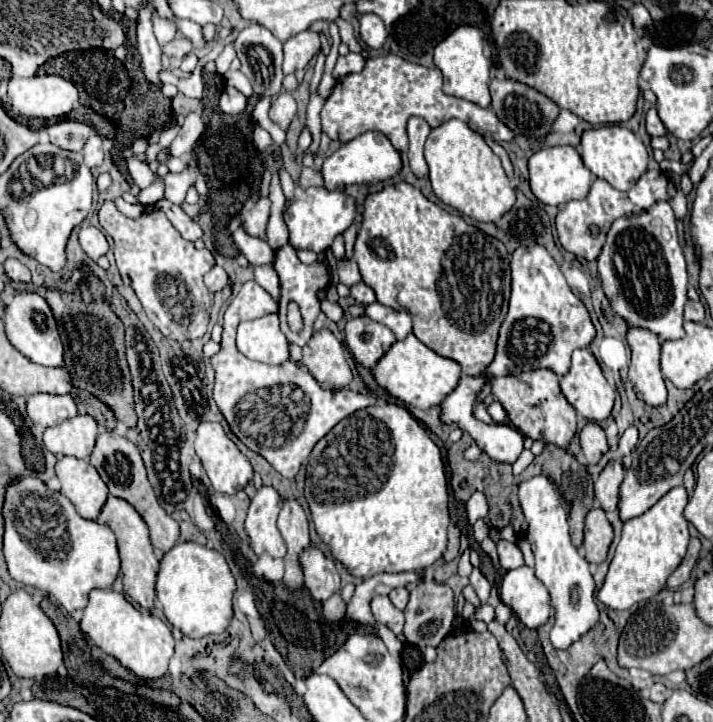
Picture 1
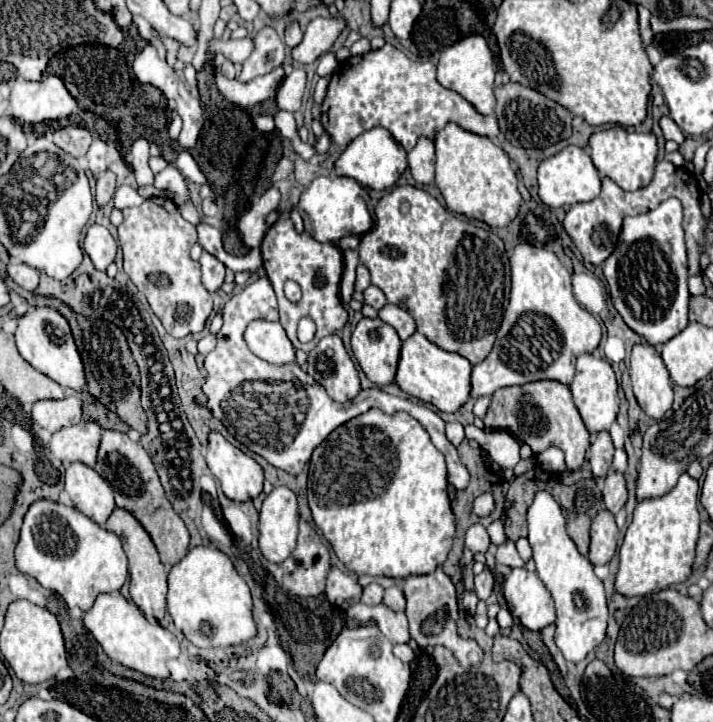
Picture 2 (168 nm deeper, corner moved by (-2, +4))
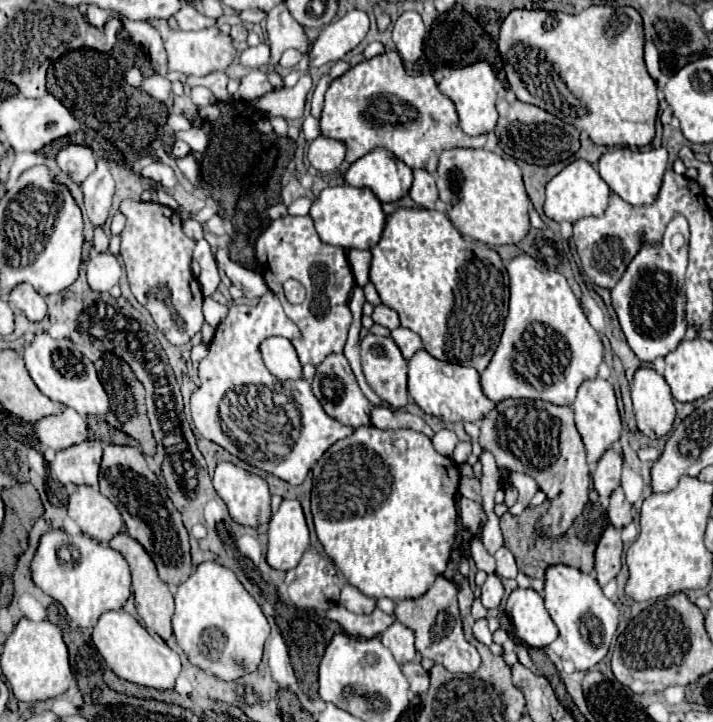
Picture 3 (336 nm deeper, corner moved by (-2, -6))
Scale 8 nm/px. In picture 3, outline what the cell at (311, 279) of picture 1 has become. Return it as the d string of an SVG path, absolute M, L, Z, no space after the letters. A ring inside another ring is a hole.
M283 216L275 220L255 244L257 262L269 290L281 300L285 314L303 332L301 340L293 340L301 364L319 366L323 358L331 352L343 352L347 342L347 332L351 326L349 294L355 286L347 254L339 246L323 244L315 232L313 220L309 216ZM285 280L299 280L307 288L307 300L293 306L283 296Z

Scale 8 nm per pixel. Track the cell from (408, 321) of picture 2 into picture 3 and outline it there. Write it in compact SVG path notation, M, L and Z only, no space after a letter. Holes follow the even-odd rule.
M397 326L395 330L391 330L391 338L397 342L397 346L405 358L411 358L421 348L421 338L415 332L411 332L409 328Z

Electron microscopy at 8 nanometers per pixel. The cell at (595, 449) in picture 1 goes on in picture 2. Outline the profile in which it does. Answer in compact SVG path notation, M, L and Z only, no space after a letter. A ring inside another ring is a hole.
M599 432L593 438L591 448L587 452L587 460L591 464L595 478L607 476L607 472L611 468L611 460L613 460L613 442L611 442L611 436L607 432Z

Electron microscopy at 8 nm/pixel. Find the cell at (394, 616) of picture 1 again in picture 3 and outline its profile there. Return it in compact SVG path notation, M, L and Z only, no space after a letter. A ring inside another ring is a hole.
M401 622L391 624L391 626L381 634L381 642L391 650L393 658L395 658L399 664L411 662L411 660L415 658L413 632L411 632L405 624L401 624Z

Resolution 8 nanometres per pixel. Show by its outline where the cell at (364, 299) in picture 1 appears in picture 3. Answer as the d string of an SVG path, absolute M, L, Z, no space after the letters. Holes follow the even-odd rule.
M379 304L379 306L375 306L375 310L373 310L373 322L377 322L377 324L381 324L381 326L385 326L385 328L397 328L399 326L399 318L397 318L397 312L395 310L391 310L391 308L387 308L387 306L383 306L383 304Z

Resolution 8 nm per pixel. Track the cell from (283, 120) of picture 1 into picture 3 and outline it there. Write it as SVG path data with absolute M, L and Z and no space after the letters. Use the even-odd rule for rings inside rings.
M311 76L299 78L299 82L293 88L277 88L271 90L267 96L251 100L257 108L261 108L267 116L283 116L287 120L303 118L305 108L305 96L311 88Z

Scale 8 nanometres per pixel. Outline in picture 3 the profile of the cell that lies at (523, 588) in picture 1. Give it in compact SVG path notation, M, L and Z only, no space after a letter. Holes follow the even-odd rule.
M517 588L509 594L507 598L507 616L511 618L511 624L513 624L513 630L515 630L515 636L525 642L527 646L533 646L533 648L545 648L547 644L551 644L555 638L557 638L557 626L555 622L551 620L549 612L545 610L543 606L543 600L541 596L533 590L533 588Z

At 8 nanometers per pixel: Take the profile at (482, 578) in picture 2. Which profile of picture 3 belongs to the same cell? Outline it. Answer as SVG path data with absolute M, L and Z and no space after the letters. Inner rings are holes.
M489 574L481 586L481 602L485 608L497 608L503 598L503 584L495 574Z

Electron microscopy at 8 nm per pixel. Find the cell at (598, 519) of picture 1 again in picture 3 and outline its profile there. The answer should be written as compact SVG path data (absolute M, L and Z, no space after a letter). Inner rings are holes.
M607 526L595 550L595 572L597 572L597 582L601 586L619 574L621 554L623 554L623 542L621 542L619 530L615 530L613 526Z

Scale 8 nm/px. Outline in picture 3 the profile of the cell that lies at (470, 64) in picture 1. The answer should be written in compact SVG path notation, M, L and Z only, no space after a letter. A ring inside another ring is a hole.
M479 60L469 66L449 70L447 76L443 76L443 80L439 82L439 90L453 100L457 114L459 114L461 128L465 134L479 136L479 134L487 134L495 128L495 124L497 124L497 110L495 110L497 76L495 76L493 68L489 66L489 62Z

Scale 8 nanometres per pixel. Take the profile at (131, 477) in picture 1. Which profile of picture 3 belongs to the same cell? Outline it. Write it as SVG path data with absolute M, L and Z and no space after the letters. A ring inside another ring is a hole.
M103 446L103 462L99 470L99 488L123 516L129 536L133 536L153 558L159 578L167 584L181 584L191 574L191 556L187 530L181 522L181 514L175 510L167 498L165 488L159 484L157 476L149 470L145 456L133 446Z

